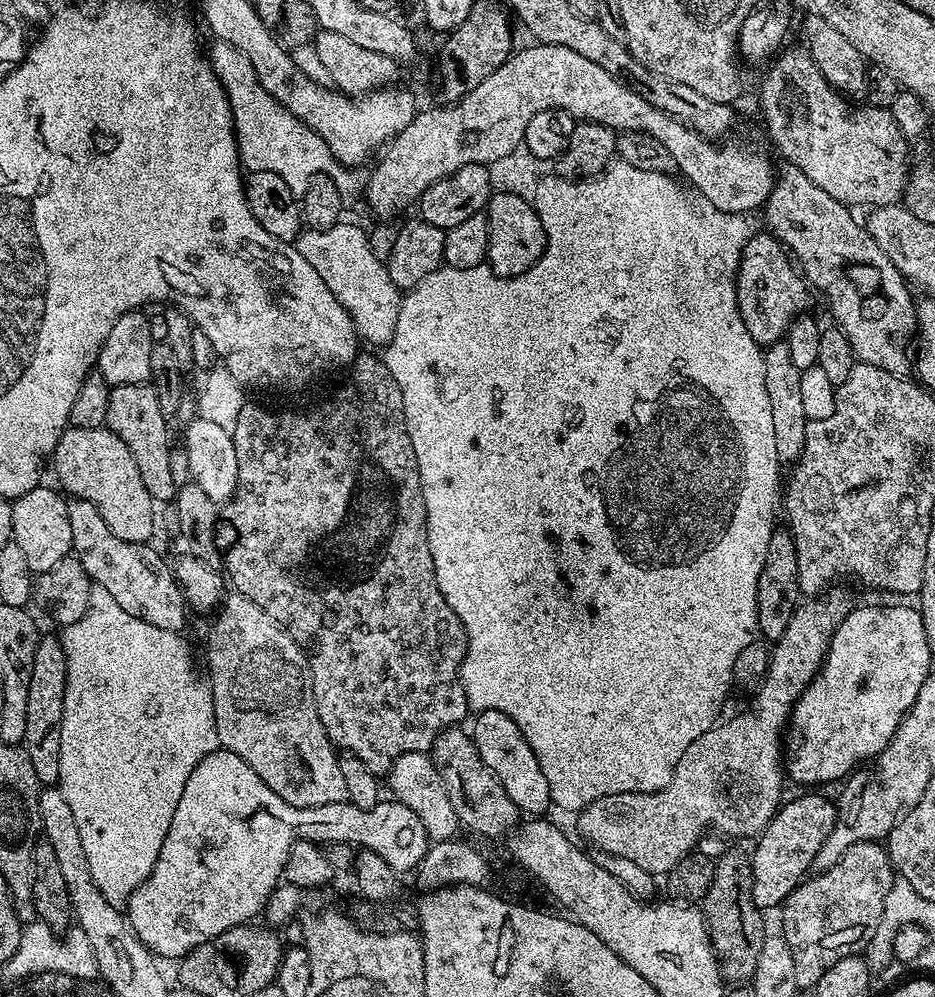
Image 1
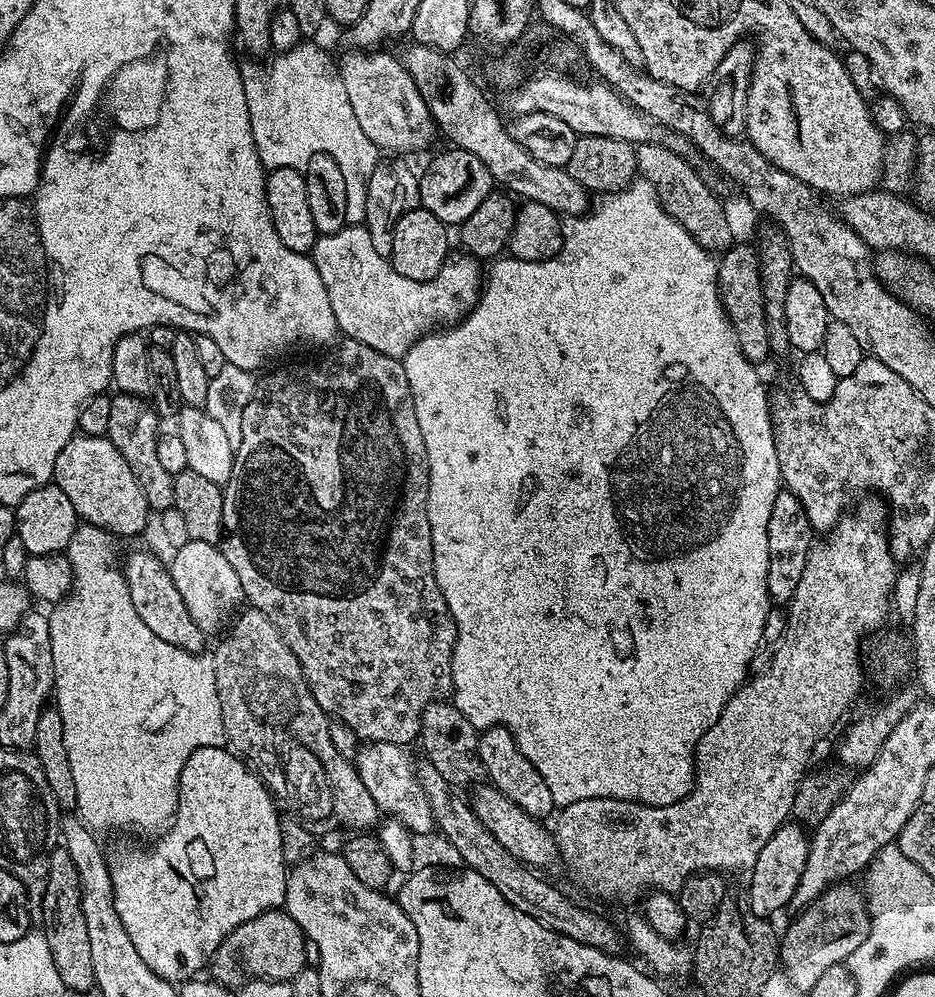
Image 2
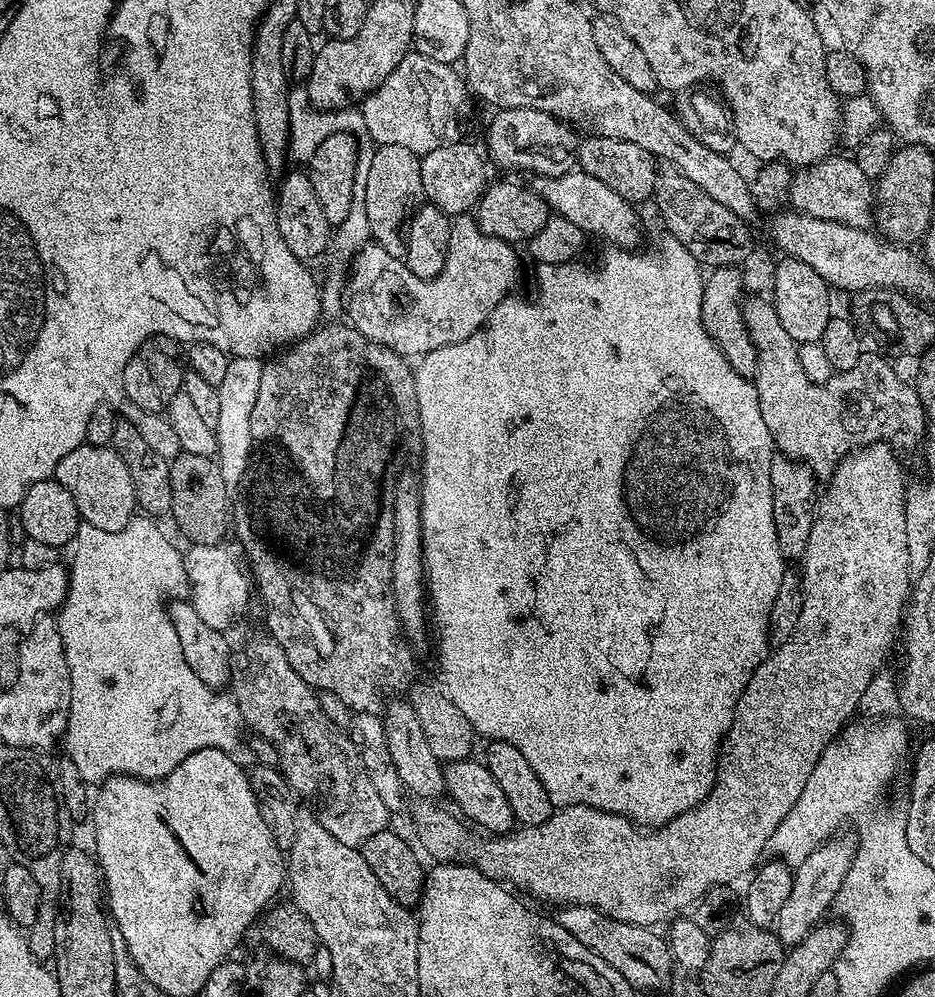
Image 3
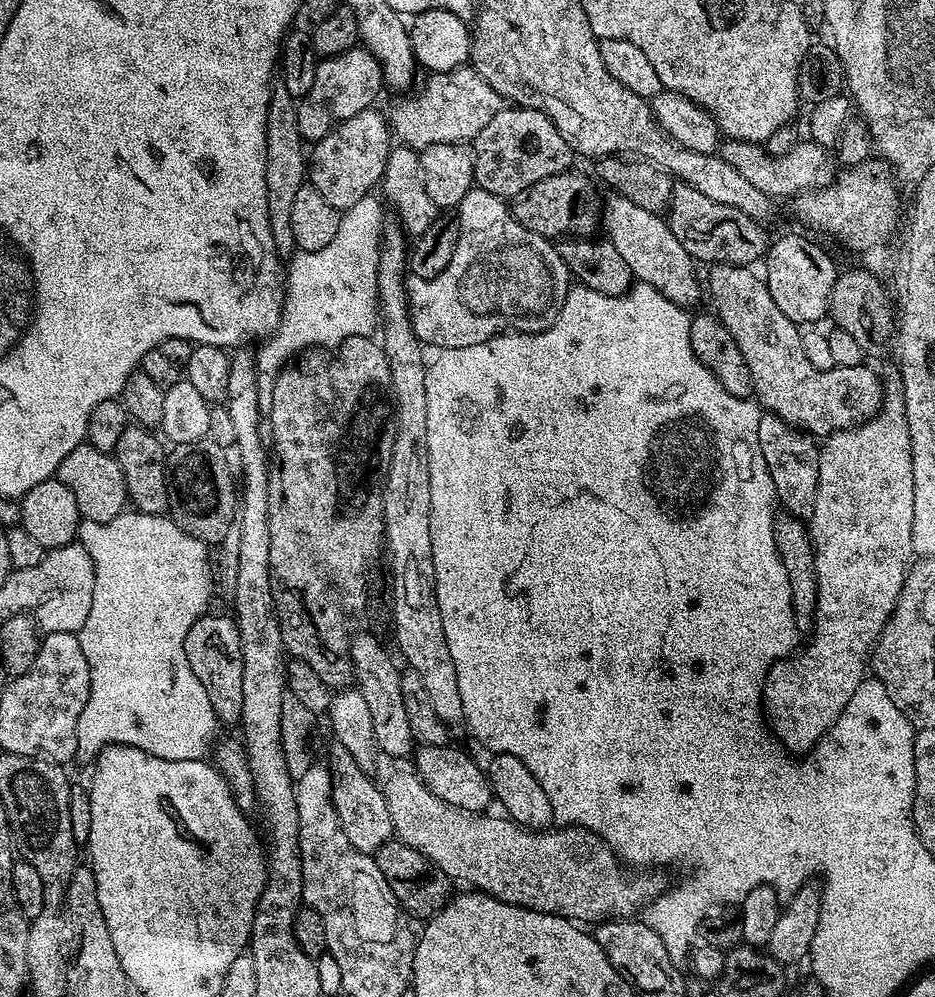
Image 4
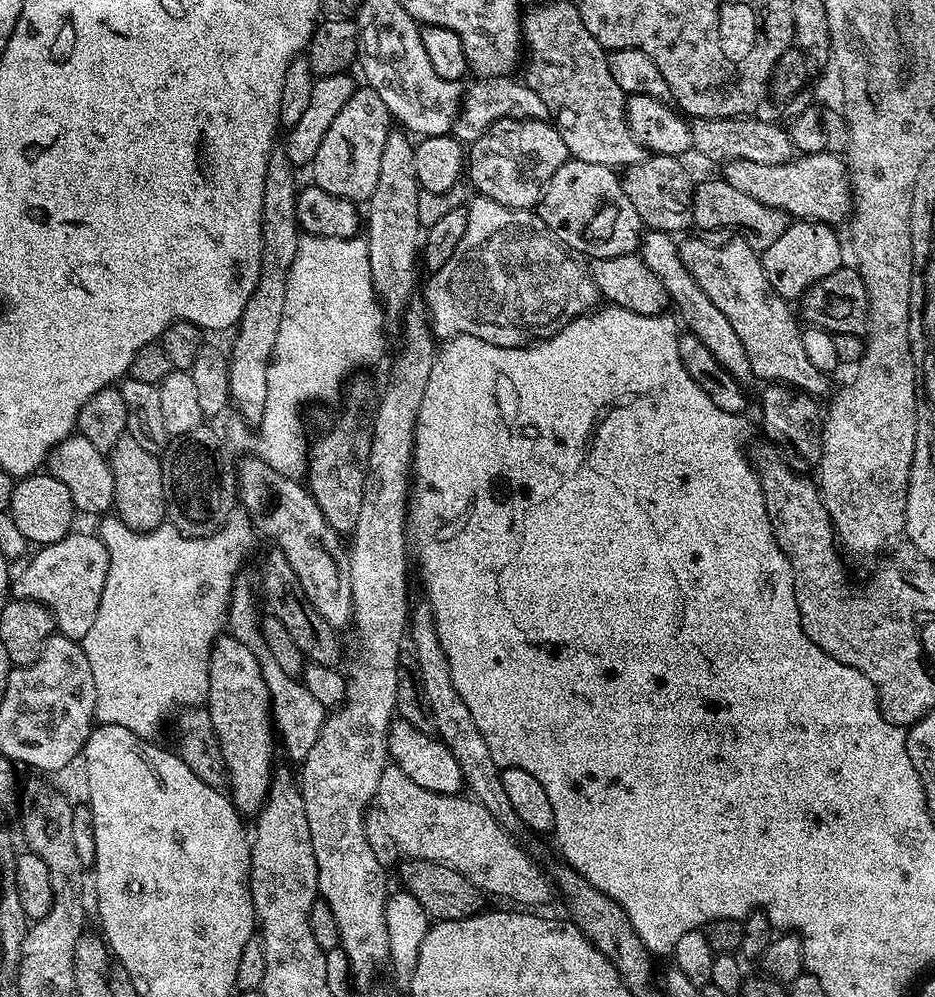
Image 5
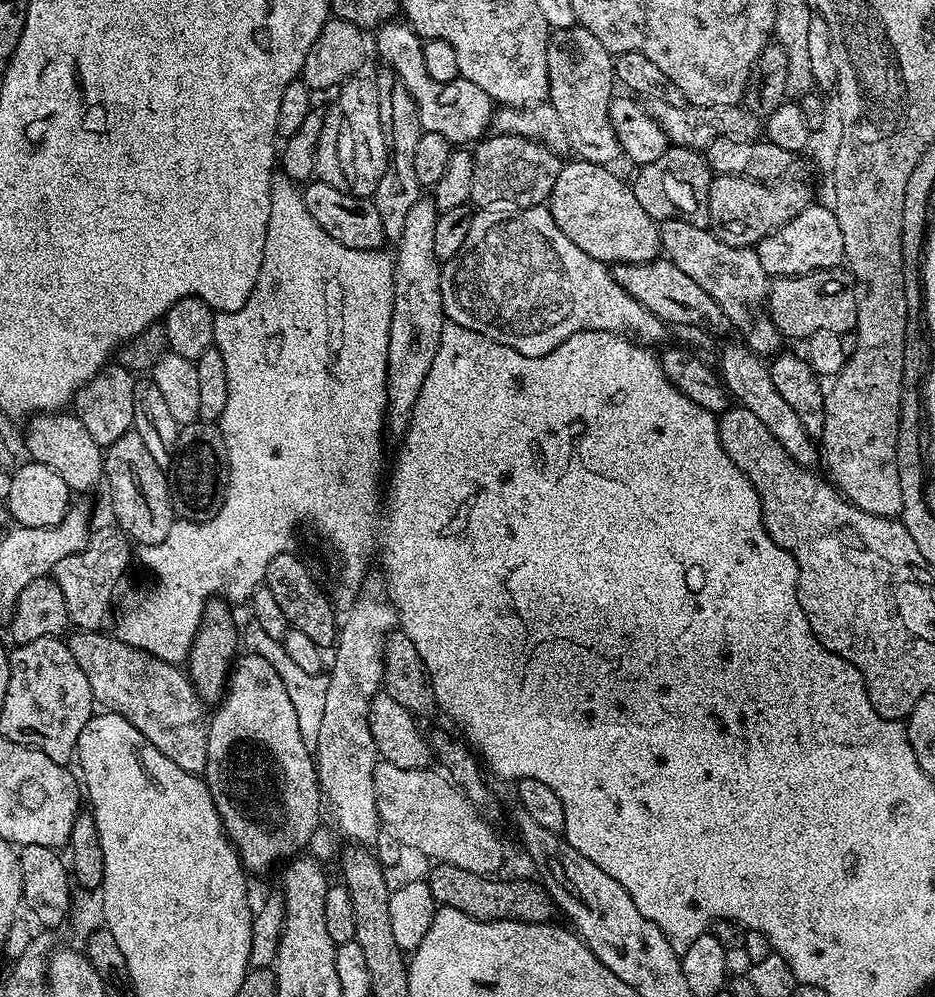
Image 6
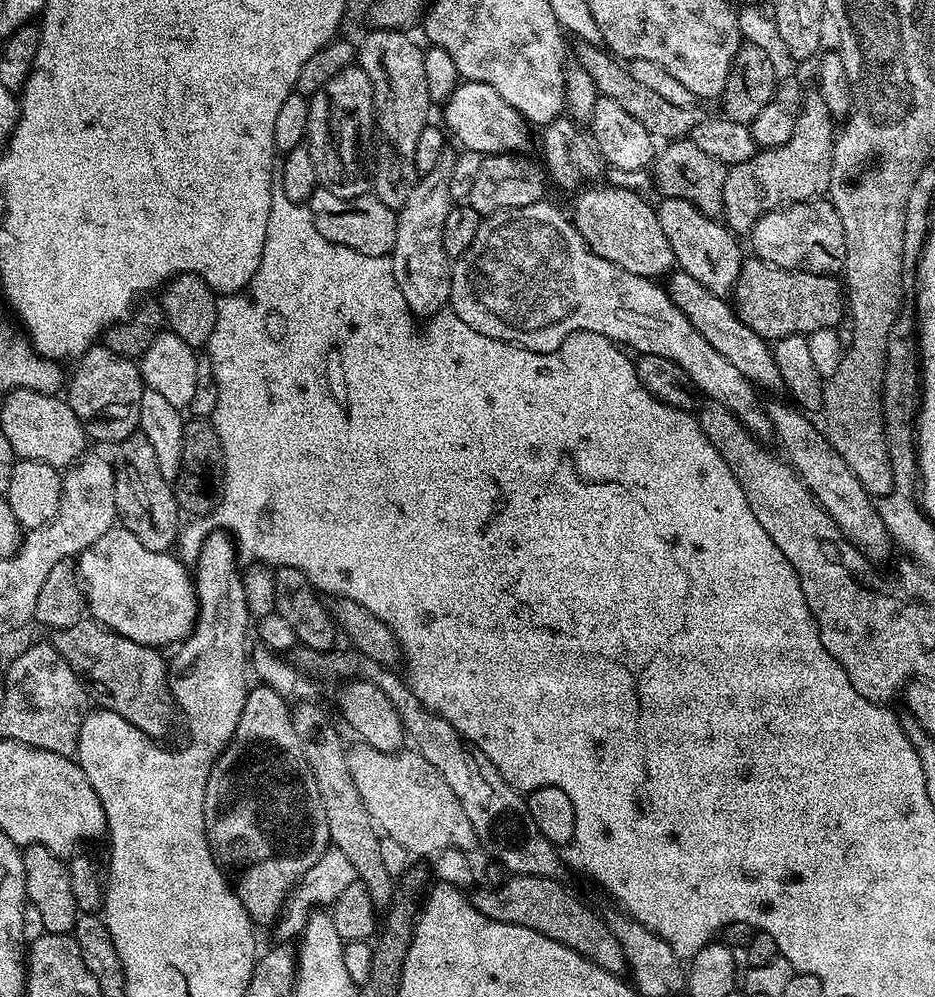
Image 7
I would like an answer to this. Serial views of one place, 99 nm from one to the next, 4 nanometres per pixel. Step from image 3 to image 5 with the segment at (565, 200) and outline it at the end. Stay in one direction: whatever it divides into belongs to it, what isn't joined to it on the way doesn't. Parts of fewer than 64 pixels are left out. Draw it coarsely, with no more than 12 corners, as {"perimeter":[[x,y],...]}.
{"perimeter":[[643,233],[638,255],[691,335],[735,380],[751,381],[746,346],[706,298],[669,233]]}

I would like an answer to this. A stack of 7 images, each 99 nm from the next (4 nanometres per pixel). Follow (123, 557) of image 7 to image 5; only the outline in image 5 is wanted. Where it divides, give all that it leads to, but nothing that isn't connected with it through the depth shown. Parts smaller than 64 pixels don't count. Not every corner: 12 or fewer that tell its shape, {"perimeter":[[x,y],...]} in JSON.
{"perimeter":[[95,533],[43,545],[10,584],[82,642],[109,570]]}

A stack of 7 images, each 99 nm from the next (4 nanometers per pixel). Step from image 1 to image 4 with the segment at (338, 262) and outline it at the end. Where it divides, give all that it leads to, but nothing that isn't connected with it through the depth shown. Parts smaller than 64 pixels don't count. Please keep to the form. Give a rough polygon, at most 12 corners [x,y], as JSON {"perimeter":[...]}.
{"perimeter":[[473,186],[446,270],[412,276],[436,350],[552,325],[570,273]]}

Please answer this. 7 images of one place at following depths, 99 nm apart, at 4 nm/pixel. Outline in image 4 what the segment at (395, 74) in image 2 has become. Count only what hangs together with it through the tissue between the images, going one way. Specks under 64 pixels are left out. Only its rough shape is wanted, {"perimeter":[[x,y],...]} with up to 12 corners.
{"perimeter":[[471,66],[386,112],[407,147],[475,141],[505,107]]}

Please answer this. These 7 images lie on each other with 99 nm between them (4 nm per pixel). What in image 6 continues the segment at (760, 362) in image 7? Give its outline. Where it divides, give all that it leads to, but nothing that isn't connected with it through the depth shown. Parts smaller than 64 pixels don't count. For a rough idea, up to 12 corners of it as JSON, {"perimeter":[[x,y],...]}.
{"perimeter":[[670,259],[612,276],[669,325],[725,327],[718,302]]}

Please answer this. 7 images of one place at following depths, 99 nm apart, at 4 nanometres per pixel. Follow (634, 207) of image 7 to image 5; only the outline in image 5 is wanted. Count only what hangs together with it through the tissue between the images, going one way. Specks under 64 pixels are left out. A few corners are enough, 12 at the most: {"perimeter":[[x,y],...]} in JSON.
{"perimeter":[[570,158],[538,214],[565,248],[592,260],[640,247],[621,177]]}

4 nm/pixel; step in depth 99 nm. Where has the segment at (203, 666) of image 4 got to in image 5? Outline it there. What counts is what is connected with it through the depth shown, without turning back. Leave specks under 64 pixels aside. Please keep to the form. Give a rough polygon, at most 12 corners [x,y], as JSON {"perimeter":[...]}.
{"perimeter":[[229,634],[206,707],[241,814],[268,798],[278,752],[258,658]]}

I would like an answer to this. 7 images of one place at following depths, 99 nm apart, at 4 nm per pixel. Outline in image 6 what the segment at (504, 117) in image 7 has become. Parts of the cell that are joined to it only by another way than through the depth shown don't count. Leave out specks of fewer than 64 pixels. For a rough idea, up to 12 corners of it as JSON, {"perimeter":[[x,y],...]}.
{"perimeter":[[380,25],[376,52],[414,98],[420,127],[464,146],[489,131],[494,101],[426,74],[421,37]]}

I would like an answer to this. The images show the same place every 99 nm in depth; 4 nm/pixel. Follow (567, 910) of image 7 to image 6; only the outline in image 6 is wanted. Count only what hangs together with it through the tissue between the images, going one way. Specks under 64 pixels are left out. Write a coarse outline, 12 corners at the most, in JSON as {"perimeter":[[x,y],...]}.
{"perimeter":[[437,863],[437,905],[475,920],[546,924],[544,885]]}

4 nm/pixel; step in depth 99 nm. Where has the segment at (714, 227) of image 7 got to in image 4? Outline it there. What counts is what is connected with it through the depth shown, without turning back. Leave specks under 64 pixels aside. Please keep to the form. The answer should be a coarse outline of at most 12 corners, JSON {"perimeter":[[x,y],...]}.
{"perimeter":[[707,269],[759,407],[817,438],[875,416],[867,363],[820,372],[763,279]]}

